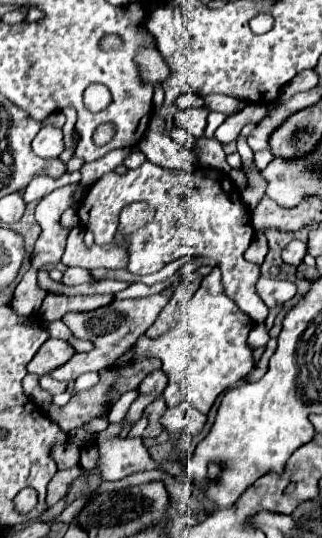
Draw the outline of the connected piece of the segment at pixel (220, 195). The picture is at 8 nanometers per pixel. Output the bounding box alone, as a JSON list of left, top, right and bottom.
[78,162,268,324]

